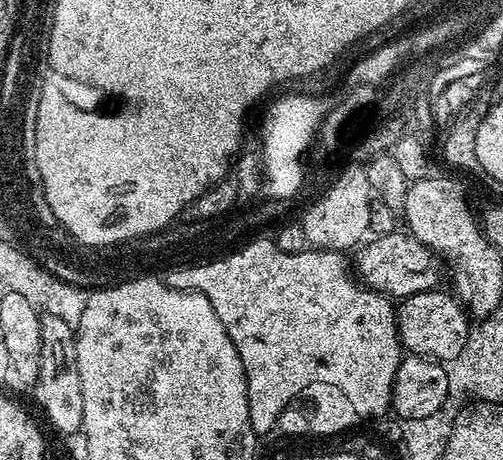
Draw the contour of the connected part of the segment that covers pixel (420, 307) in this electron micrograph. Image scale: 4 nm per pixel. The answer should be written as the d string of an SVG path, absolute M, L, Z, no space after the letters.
M443 289L418 292L403 299L398 306L398 329L401 347L408 354L418 354L422 358L435 358L441 364L451 364L468 344L470 315L460 301L451 293L443 294Z

